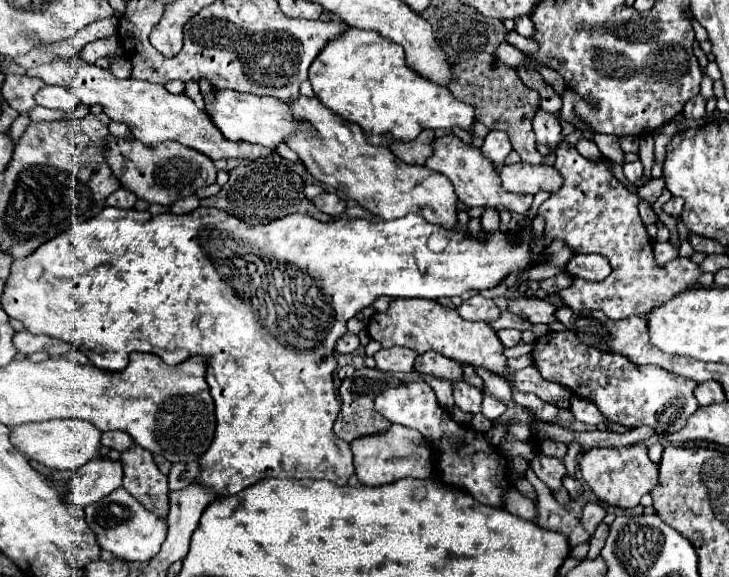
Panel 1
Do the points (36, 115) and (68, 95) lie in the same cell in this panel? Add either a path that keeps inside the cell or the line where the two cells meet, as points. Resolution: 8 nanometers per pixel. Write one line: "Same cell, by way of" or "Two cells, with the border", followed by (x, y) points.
Two cells, with the border (36, 105), (44, 106), (45, 108), (51, 110), (62, 110), (68, 113)

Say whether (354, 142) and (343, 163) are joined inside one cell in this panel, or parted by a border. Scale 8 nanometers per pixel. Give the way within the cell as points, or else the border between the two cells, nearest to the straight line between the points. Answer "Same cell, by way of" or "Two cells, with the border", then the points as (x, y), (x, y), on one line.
Same cell, by way of (349, 153)

